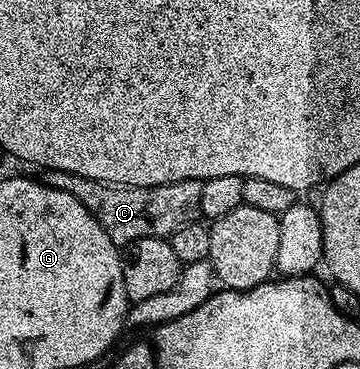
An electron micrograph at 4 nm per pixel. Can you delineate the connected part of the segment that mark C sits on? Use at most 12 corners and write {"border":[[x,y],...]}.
{"border":[[49,170],[129,247],[199,220],[201,181],[136,189]]}

